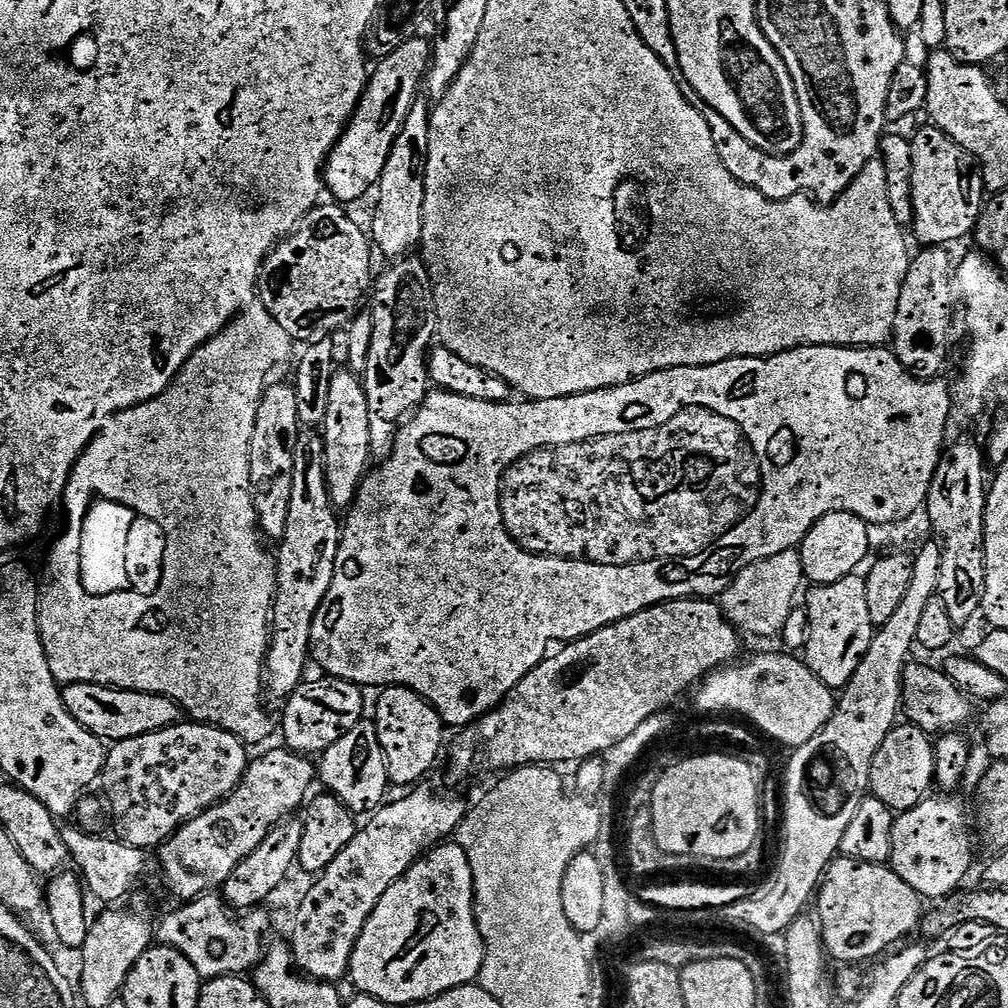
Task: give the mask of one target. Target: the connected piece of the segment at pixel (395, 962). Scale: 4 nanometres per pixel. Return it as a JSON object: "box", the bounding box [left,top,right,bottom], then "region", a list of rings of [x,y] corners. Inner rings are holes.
{"box":[350,846,473,1006],"region":[[[448,846],[437,847],[429,860],[421,859],[389,888],[356,944],[350,980],[360,987],[357,989],[363,995],[378,998],[386,1006],[420,1006],[426,1000],[455,990],[452,980],[456,976],[448,968],[452,940],[456,940],[452,924],[458,924],[466,915],[465,909],[460,909],[460,896],[469,895],[473,881],[467,851],[463,847],[444,847]]]}

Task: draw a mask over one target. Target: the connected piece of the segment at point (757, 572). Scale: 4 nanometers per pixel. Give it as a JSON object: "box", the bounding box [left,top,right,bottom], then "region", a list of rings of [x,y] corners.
{"box":[730,551,806,636],"region":[[[799,551],[783,552],[770,560],[761,560],[752,565],[747,576],[748,585],[745,586],[744,593],[737,598],[732,612],[730,608],[731,619],[745,633],[753,632],[756,636],[772,636],[775,632],[782,631],[784,623],[792,616],[792,607],[796,604],[800,587],[806,584],[804,563],[800,561]]]}

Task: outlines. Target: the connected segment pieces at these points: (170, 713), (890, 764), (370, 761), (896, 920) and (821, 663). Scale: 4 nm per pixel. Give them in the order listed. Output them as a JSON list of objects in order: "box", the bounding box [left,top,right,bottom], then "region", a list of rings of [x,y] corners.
[{"box":[63,684,182,742],"region":[[[70,684],[63,689],[66,710],[90,734],[105,742],[137,740],[140,736],[160,734],[163,728],[176,724],[182,709],[175,700],[150,696],[143,692],[125,692],[123,688],[104,688],[101,684]]]},{"box":[870,730,936,814],"region":[[[912,730],[909,736],[895,740],[883,749],[882,755],[875,761],[870,773],[870,792],[886,807],[904,814],[921,807],[925,803],[923,796],[934,788],[936,750],[933,741],[919,730]]]},{"box":[322,730,390,814],"region":[[[368,730],[363,734],[350,735],[342,742],[335,744],[322,757],[322,784],[331,795],[336,796],[354,814],[368,812],[375,814],[385,807],[390,789],[388,763],[386,754],[378,742],[375,731]]]},{"box":[818,859,922,964],"region":[[[833,859],[823,874],[818,888],[818,923],[823,945],[831,959],[833,956],[844,964],[860,964],[875,956],[883,957],[900,944],[898,942],[903,936],[910,935],[919,926],[920,920],[922,924],[922,898],[914,889],[906,886],[906,882],[902,882],[897,872],[883,863],[843,859]]]},{"box":[804,582,876,690],"region":[[[846,582],[816,586],[806,598],[810,632],[804,662],[831,690],[842,690],[847,687],[856,676],[861,662],[873,651],[875,645],[876,625],[870,618],[868,599],[862,592],[855,592],[848,587],[852,586]]]}]

